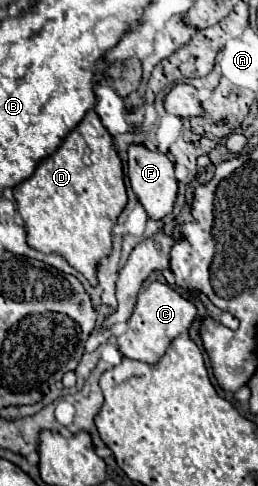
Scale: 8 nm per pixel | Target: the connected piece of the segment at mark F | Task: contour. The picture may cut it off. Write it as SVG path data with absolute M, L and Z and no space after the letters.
M130 145L130 149L128 149L128 177L130 177L132 191L136 193L138 201L144 205L150 219L160 221L174 209L178 183L174 179L174 165L166 155L162 155L158 151L148 151L144 145Z

